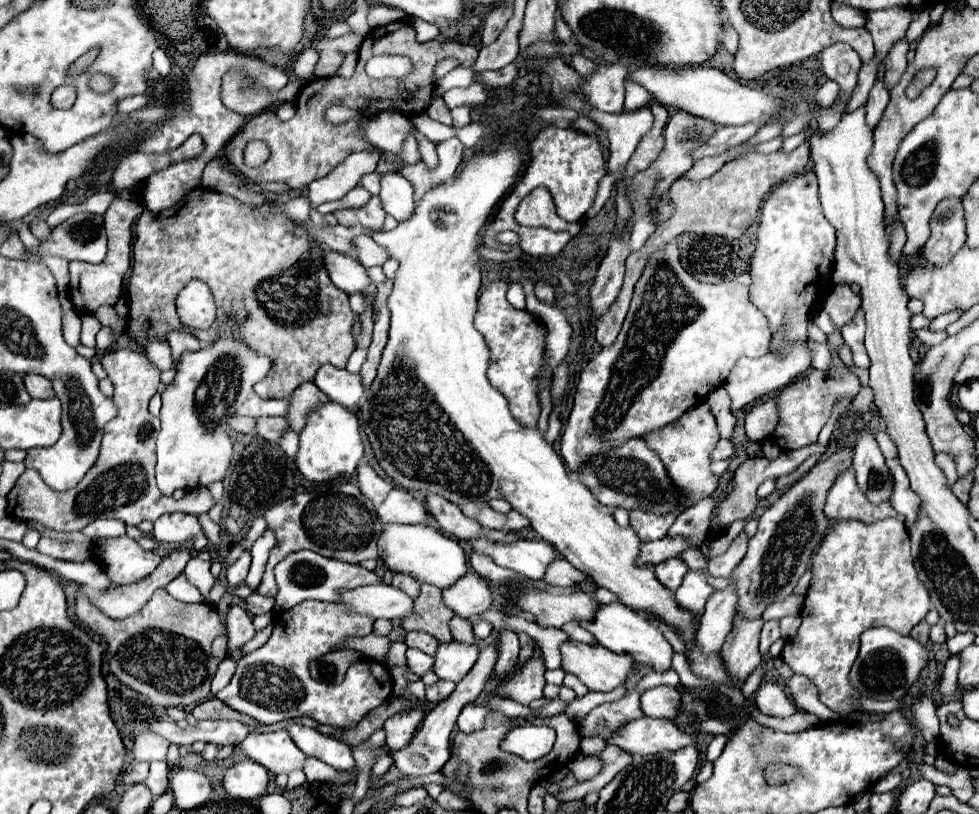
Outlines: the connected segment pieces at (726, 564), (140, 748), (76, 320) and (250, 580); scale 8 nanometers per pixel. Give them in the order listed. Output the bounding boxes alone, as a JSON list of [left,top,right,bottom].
[[708,532,748,578],[134,732,170,760],[62,310,80,346],[246,530,276,590]]

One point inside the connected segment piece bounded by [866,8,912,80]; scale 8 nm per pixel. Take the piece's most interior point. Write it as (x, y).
(888, 26)

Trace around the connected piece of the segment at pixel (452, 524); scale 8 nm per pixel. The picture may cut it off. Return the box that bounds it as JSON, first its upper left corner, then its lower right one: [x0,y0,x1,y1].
[426,494,484,540]

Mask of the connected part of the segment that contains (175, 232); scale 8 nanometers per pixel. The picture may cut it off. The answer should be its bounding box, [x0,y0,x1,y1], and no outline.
[128,190,356,398]

